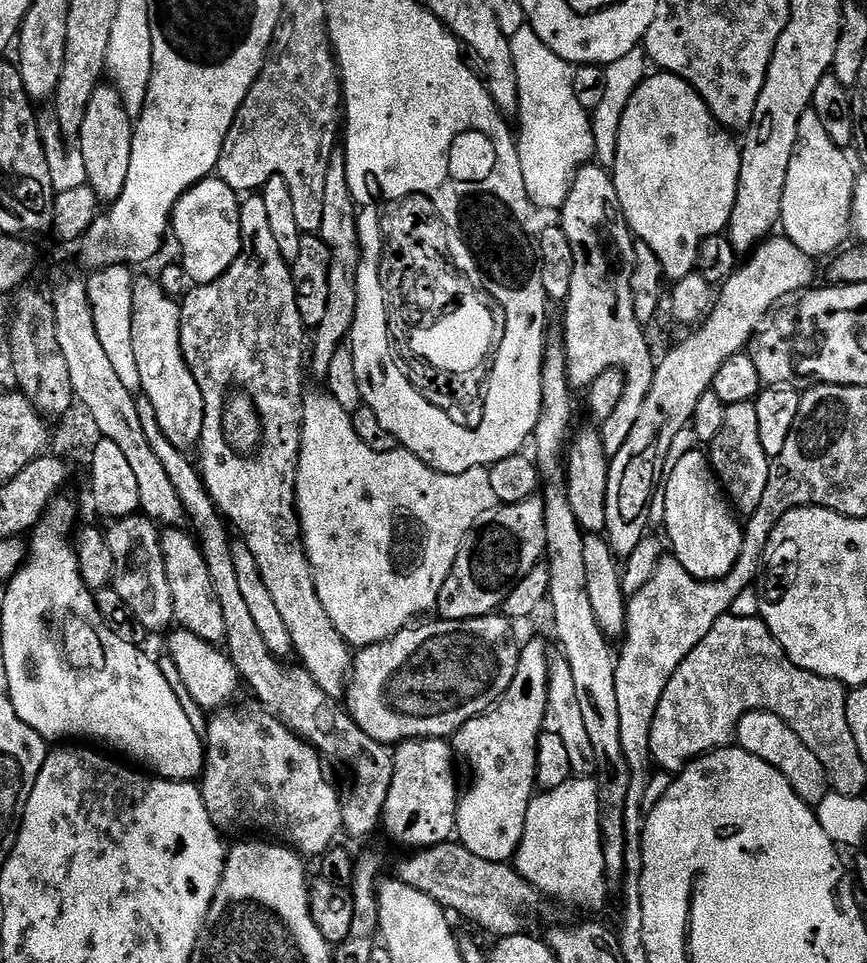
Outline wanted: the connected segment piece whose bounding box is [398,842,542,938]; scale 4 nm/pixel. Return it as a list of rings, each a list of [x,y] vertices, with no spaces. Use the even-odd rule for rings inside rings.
[[[449,842],[422,848],[408,854],[400,864],[398,879],[414,890],[422,890],[426,898],[434,898],[449,913],[457,912],[476,924],[489,928],[493,937],[515,936],[527,912],[532,912],[542,901],[542,894],[526,878],[516,872],[511,863],[478,858],[459,842]]]

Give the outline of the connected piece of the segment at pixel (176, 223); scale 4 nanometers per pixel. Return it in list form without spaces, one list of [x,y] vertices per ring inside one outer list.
[[[219,178],[200,181],[176,203],[170,232],[180,243],[179,259],[189,281],[193,285],[214,282],[240,257],[244,247],[245,237],[240,234],[238,193]]]

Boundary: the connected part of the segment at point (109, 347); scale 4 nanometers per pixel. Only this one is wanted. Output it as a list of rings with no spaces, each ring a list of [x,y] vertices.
[[[116,264],[112,268],[102,268],[87,277],[88,298],[92,307],[94,330],[98,330],[98,342],[106,350],[106,358],[118,374],[122,386],[134,394],[140,392],[138,362],[134,362],[134,338],[132,337],[132,282],[134,272],[131,267]]]

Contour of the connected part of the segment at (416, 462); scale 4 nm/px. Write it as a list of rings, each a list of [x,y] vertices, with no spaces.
[[[309,391],[304,398],[304,425],[300,428],[300,461],[296,471],[296,512],[300,515],[300,531],[304,537],[304,553],[312,567],[312,578],[316,583],[318,598],[330,618],[330,622],[338,630],[338,634],[353,649],[368,648],[372,644],[380,644],[383,640],[391,640],[404,628],[409,627],[423,612],[432,612],[438,602],[438,594],[454,566],[454,558],[458,558],[458,550],[466,538],[466,534],[474,526],[474,522],[491,508],[497,507],[498,501],[494,489],[490,486],[488,468],[466,470],[462,474],[446,474],[427,468],[414,454],[405,452],[397,446],[393,452],[375,452],[366,446],[354,434],[352,413],[347,412],[334,400],[327,391]]]

